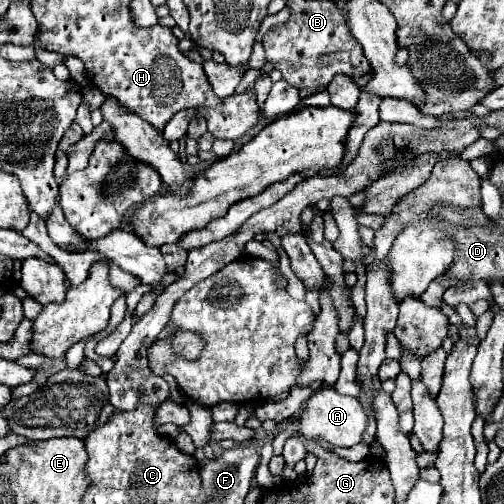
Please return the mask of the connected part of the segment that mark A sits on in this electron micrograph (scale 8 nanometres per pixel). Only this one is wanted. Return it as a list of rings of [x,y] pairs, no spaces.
[[[323,386],[307,400],[305,410],[301,414],[301,430],[299,432],[307,440],[315,440],[317,436],[321,436],[333,446],[349,448],[349,446],[355,446],[355,444],[359,444],[363,440],[367,424],[369,424],[367,412],[363,410],[363,406],[361,406],[361,402],[357,398],[341,396],[335,388]]]

